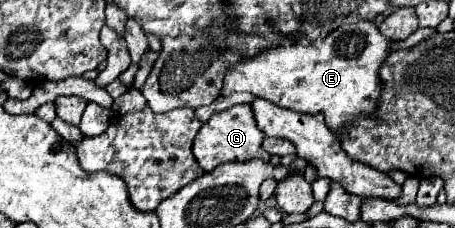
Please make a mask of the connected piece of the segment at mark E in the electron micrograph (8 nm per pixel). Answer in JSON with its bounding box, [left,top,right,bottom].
[221,21,389,135]

